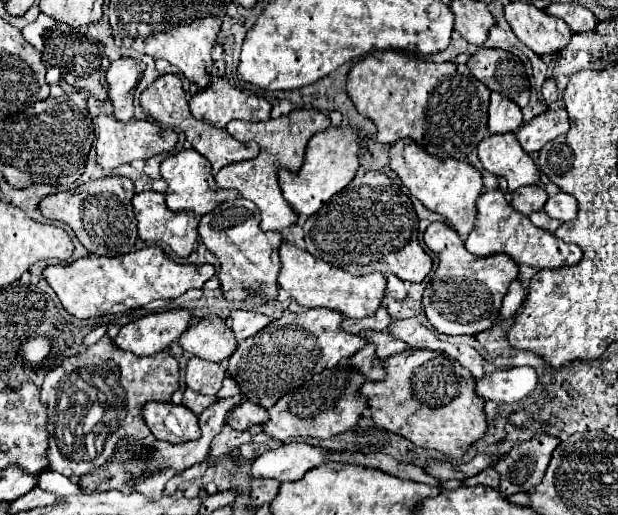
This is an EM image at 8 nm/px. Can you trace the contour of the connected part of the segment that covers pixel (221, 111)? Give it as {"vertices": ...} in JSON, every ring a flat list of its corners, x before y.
{"vertices":[[216,45,212,49,212,59,214,59,214,67,216,67,216,75,218,79,212,79,212,83,204,89,198,91,192,99,190,99,190,111,196,119,206,121,214,127,226,127,232,119,248,119,248,121,268,121,270,119,270,111,272,105,264,99,264,97,256,97,256,95,246,95,238,89,234,89,226,79,224,79,224,59,222,59,222,47]]}

